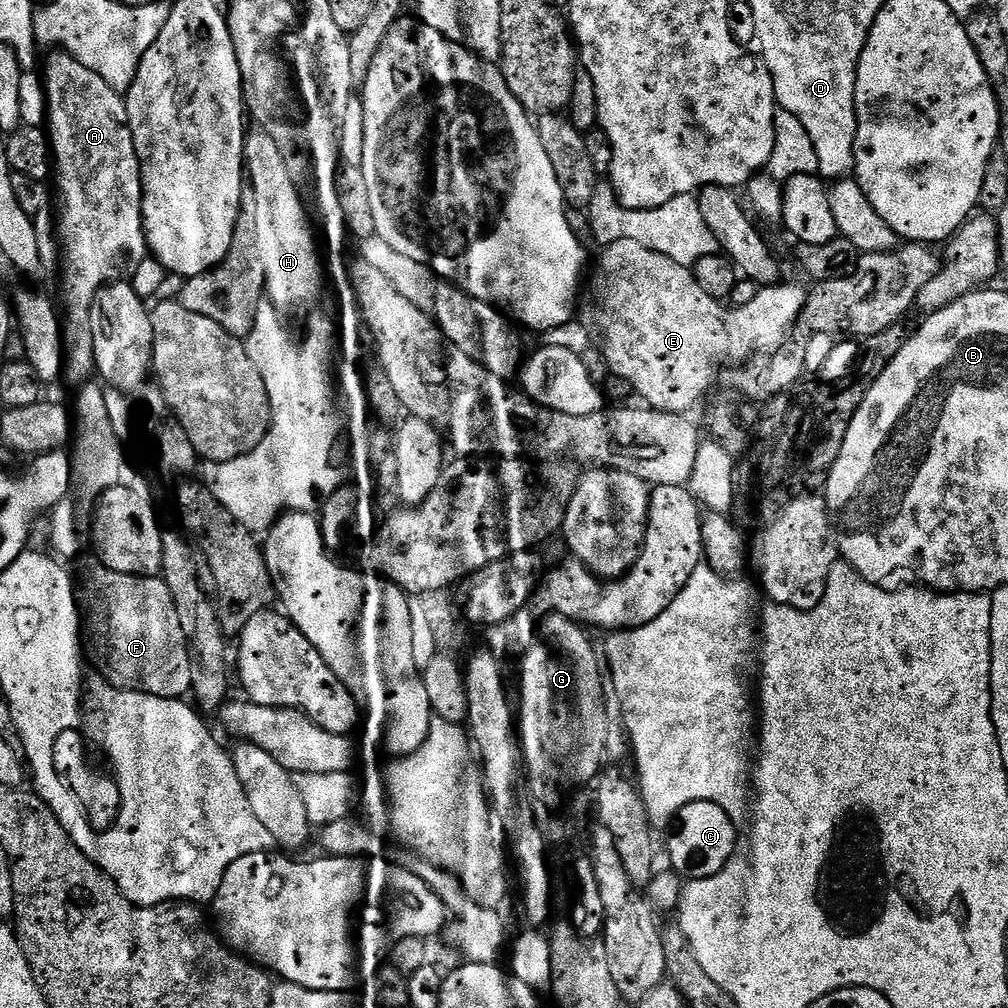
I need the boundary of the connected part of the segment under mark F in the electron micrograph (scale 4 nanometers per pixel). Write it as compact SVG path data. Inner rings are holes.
M95 558L89 560L81 559L80 580L75 585L76 602L80 609L80 618L82 621L82 636L86 641L86 652L89 657L96 659L96 668L101 677L107 680L114 688L123 688L125 692L145 692L158 698L170 698L179 700L187 697L192 691L190 682L190 654L186 646L186 634L182 634L182 622L178 622L178 610L174 610L174 598L170 594L170 586L160 576L131 576L130 574L118 574L110 570L104 563Z

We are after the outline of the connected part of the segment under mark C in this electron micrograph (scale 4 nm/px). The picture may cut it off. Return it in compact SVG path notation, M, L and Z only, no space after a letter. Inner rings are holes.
M691 802L678 815L680 829L668 840L671 871L679 873L685 881L710 878L731 862L738 847L738 831L730 815L714 802Z

